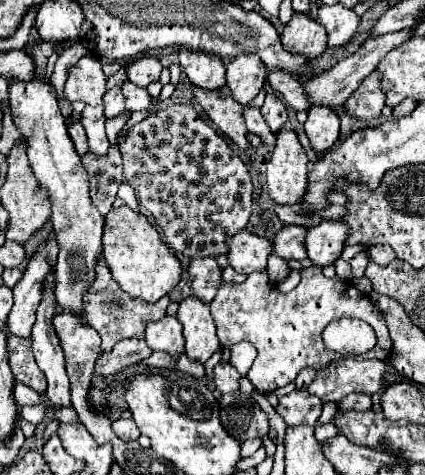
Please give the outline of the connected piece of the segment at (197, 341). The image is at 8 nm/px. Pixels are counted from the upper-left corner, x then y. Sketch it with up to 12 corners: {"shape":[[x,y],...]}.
{"shape":[[189,295],[177,319],[185,353],[205,363],[221,347],[209,305]]}

